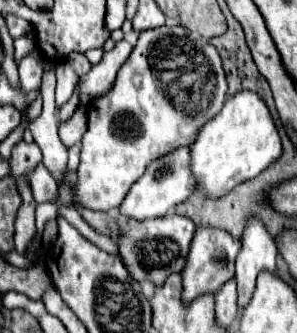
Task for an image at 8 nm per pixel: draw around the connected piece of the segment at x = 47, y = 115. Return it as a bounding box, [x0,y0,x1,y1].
[30,61,68,181]

